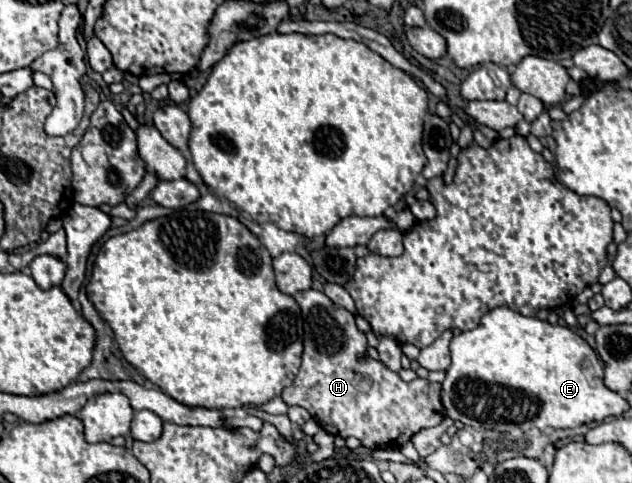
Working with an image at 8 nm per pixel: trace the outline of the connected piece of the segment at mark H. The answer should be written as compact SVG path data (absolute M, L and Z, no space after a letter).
M303 290L293 296L297 304L301 306L303 312L303 362L299 368L299 374L295 376L293 384L287 386L281 394L285 404L289 406L303 406L315 422L327 430L333 436L355 436L365 448L371 450L387 450L387 448L401 448L411 436L423 428L437 426L443 420L443 404L441 404L441 384L429 382L427 378L415 378L413 382L403 382L395 372L391 372L385 364L379 360L365 360L361 362L359 358L367 350L367 338L363 332L357 330L355 326L355 316L333 304L323 292L319 290Z

